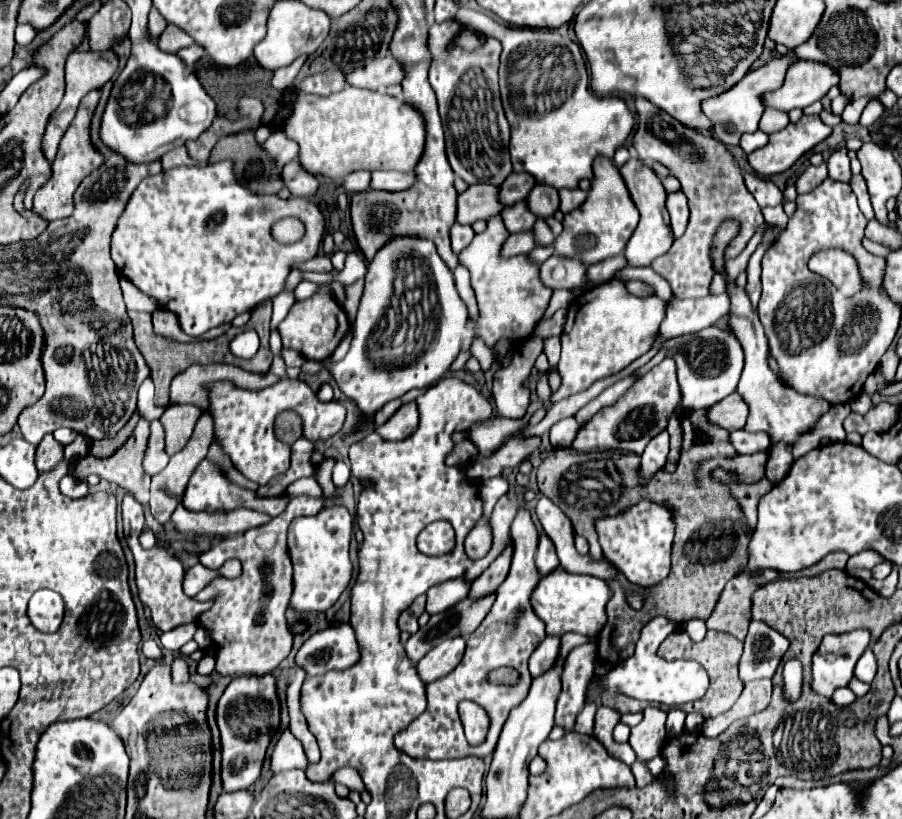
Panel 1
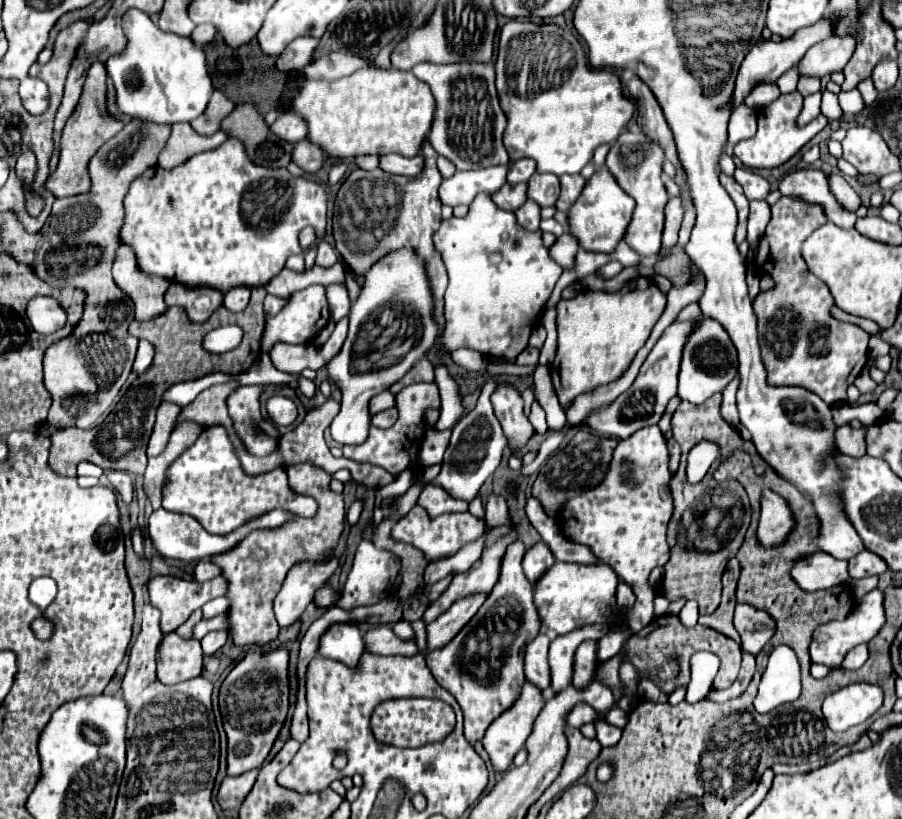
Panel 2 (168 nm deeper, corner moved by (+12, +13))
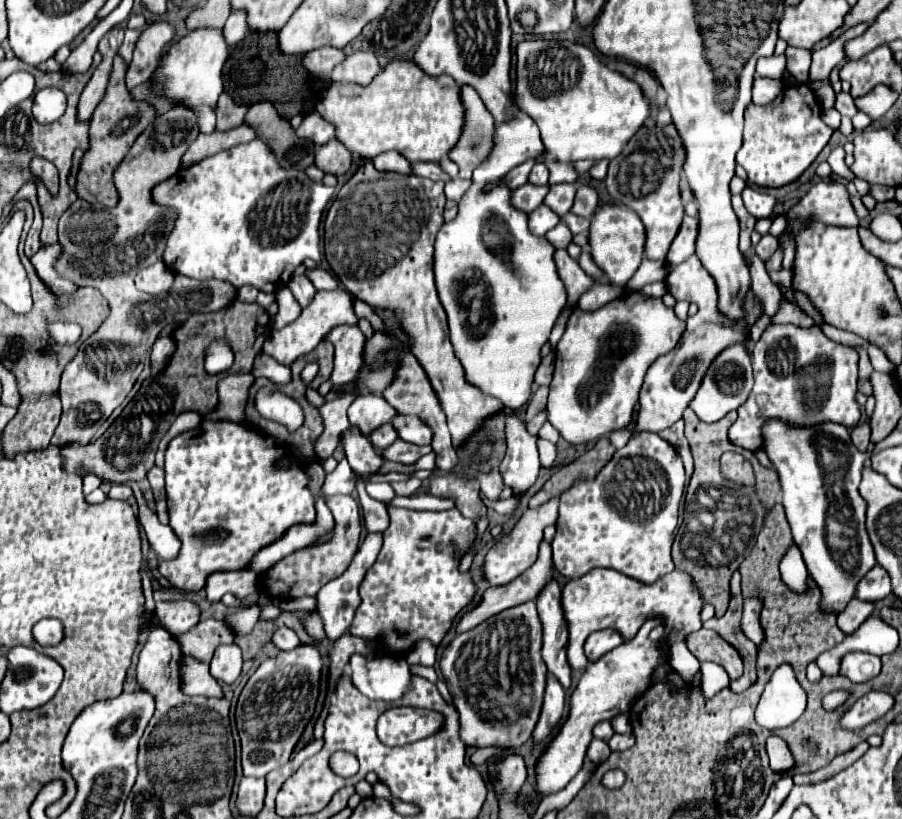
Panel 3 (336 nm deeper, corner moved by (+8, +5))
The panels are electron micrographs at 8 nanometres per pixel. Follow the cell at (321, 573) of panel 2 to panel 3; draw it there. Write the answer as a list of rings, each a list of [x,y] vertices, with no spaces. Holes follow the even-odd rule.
[[[290,627],[278,629],[278,631],[274,633],[272,641],[274,641],[274,645],[276,645],[278,649],[282,649],[282,651],[290,651],[290,649],[294,649],[294,647],[298,647],[298,645],[300,645],[298,635],[296,635],[296,633],[294,633],[294,629],[290,629]]]

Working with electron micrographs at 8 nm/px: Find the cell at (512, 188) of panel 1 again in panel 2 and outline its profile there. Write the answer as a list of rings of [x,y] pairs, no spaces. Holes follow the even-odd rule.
[[[518,159],[518,161],[512,161],[510,173],[508,173],[508,183],[510,185],[526,183],[534,173],[536,173],[534,159]]]

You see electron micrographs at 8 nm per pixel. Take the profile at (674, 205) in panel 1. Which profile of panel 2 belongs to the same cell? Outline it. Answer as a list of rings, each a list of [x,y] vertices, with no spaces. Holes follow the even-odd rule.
[[[672,197],[666,205],[666,223],[664,223],[664,235],[662,235],[662,249],[674,247],[678,243],[678,231],[684,217],[684,205],[678,197]]]

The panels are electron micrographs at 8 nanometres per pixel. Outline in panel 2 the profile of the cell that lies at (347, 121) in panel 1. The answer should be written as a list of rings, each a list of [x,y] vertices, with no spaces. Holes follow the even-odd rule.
[[[364,67],[354,75],[342,77],[338,81],[306,81],[294,99],[294,111],[302,115],[308,123],[308,139],[322,147],[330,157],[358,157],[358,155],[386,155],[400,153],[404,157],[414,157],[420,153],[424,139],[430,133],[436,103],[430,87],[418,81],[412,71],[398,69],[376,69]]]

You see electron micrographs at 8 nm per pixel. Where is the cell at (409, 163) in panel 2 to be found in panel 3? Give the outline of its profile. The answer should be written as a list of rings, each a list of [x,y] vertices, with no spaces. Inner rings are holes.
[[[412,163],[412,175],[426,177],[432,181],[448,181],[448,175],[440,169],[438,163]]]

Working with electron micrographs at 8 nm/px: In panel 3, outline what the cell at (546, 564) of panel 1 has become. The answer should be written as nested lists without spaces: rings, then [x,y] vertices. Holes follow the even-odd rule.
[[[550,579],[536,597],[538,615],[544,627],[544,643],[542,643],[542,659],[552,675],[562,683],[564,689],[570,687],[572,671],[566,663],[566,621],[562,619],[560,605],[560,585],[556,579]]]

